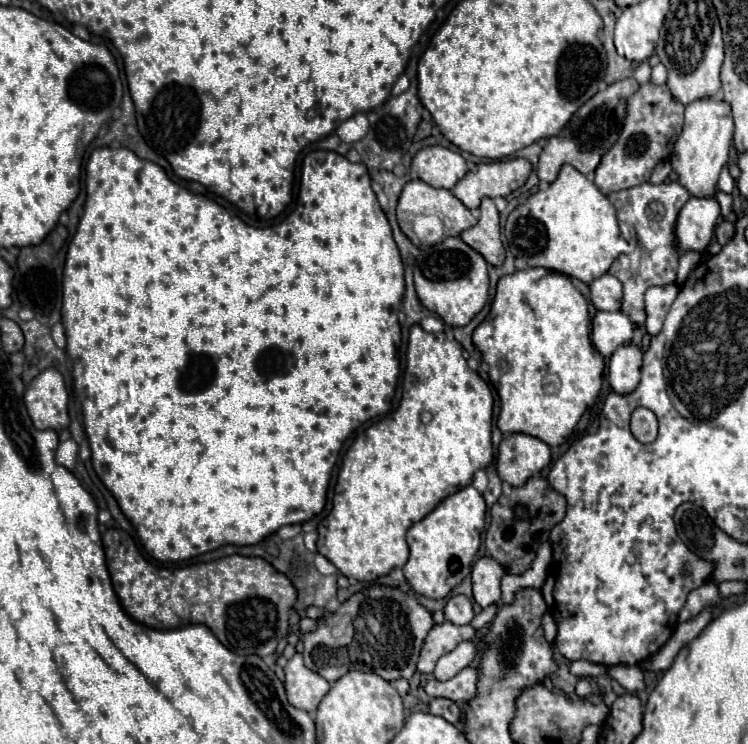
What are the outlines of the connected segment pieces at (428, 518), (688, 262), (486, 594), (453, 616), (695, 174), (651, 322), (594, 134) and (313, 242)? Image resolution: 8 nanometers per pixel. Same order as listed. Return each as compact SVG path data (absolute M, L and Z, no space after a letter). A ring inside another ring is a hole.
M468 484L462 490L454 492L452 496L444 498L420 522L412 524L406 534L410 558L402 568L410 586L426 598L448 596L448 592L458 582L462 582L464 576L470 574L472 558L480 548L480 534L484 530L484 520L486 520L486 502L482 494L472 484ZM450 560L456 560L460 564L456 572L448 570Z
M684 252L684 254L680 256L678 280L676 280L676 284L678 284L678 286L682 286L682 284L684 284L684 280L686 280L686 278L688 278L688 274L690 274L690 270L692 270L698 262L700 262L700 254L698 254L698 252Z
M490 556L480 558L472 568L472 584L474 584L474 600L488 608L490 604L500 602L500 580L504 576L504 568L492 560Z
M464 594L452 596L446 602L446 606L444 606L444 620L452 622L452 624L470 624L472 618L474 618L472 602Z
M704 98L686 106L684 130L674 144L672 168L678 174L678 182L690 192L690 196L714 196L722 166L728 162L728 150L732 144L732 114L730 106L720 98Z
M668 284L668 286L654 286L646 292L646 332L648 334L658 334L662 330L662 322L672 306L672 302L676 300L676 292L680 288L676 284Z
M626 78L614 84L608 84L606 90L596 92L596 96L592 96L588 102L584 102L574 116L570 118L570 122L562 128L562 132L558 136L548 138L548 144L544 146L542 154L540 154L540 166L538 166L538 178L546 184L552 184L560 172L562 164L572 164L578 172L592 174L596 170L596 166L600 164L604 152L608 152L608 148L612 148L612 144L618 140L620 136L620 128L624 126L626 120L626 106L628 106L628 98L640 88L640 84L634 78Z
M102 147L94 150L90 154L88 160L88 170L86 170L86 204L84 204L84 216L80 218L78 230L74 234L74 238L68 244L68 254L66 254L66 264L64 264L64 278L62 278L62 324L66 330L66 352L72 358L73 362L73 381L76 382L76 392L78 398L84 400L82 406L82 414L84 414L84 430L90 442L90 450L92 450L92 466L96 470L96 474L100 476L100 480L104 482L104 486L114 494L118 506L122 508L122 512L126 514L126 518L134 524L142 546L146 548L146 552L150 556L154 556L160 562L180 562L180 560L188 560L194 556L200 556L204 552L216 550L224 545L248 546L258 544L266 534L276 532L280 526L284 524L302 524L306 520L310 520L312 516L316 516L318 512L322 512L324 504L326 504L326 490L328 490L328 480L330 480L330 472L338 460L340 448L344 444L344 440L348 438L352 432L357 430L360 424L364 424L370 418L376 418L380 414L386 414L392 406L392 398L396 392L396 380L398 380L398 358L396 358L396 344L400 340L400 326L398 326L398 310L400 310L400 302L402 302L402 294L404 294L404 266L396 248L396 242L392 238L392 230L390 224L376 200L376 194L370 186L370 176L366 166L360 164L352 164L348 162L344 156L336 154L336 152L328 150L316 150L312 154L308 154L304 158L302 164L302 178L300 178L300 192L298 192L298 201L295 209L284 222L268 226L268 228L252 228L248 224L244 224L240 218L230 216L220 204L212 202L206 196L198 196L198 194L190 194L188 190L180 188L178 184L174 184L166 172L150 162L150 160L142 160L126 147L119 147L118 150L110 150L110 147ZM320 392L324 392L324 432L322 432L322 404L320 404Z

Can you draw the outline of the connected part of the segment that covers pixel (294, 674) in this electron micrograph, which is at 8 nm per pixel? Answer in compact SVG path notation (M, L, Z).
M298 652L288 660L284 674L286 674L284 688L286 688L288 702L294 708L300 708L312 714L318 708L324 694L330 690L330 684L320 674L308 670Z

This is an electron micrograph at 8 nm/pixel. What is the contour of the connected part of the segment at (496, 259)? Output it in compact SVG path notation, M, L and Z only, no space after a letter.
M484 198L480 204L480 218L474 228L468 228L460 234L460 238L476 248L484 256L484 260L492 266L502 266L504 262L504 246L500 242L500 224L498 210L490 198Z

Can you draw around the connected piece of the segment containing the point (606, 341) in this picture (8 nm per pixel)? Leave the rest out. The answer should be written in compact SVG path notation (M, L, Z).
M596 312L592 320L592 342L596 350L608 358L620 346L632 340L634 324L624 312Z

